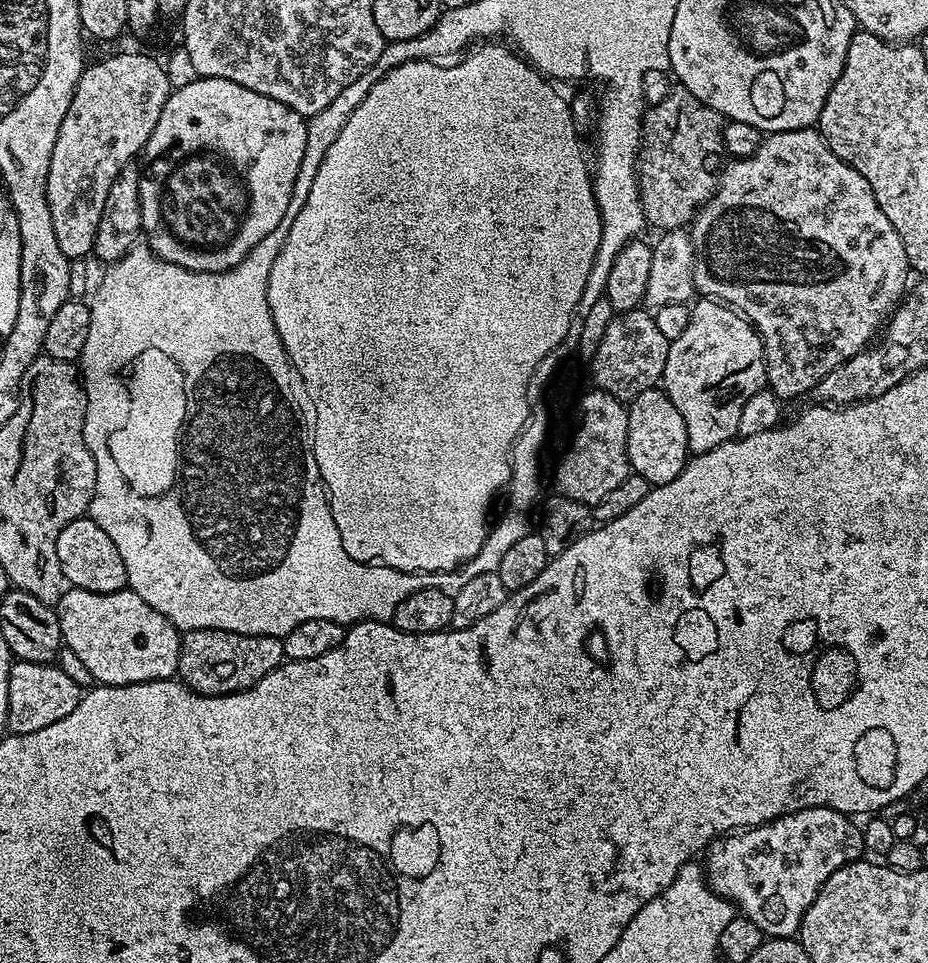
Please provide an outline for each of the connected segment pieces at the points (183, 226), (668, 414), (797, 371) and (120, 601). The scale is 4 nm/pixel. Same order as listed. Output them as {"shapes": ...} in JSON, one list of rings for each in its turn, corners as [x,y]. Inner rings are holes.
{"shapes":[[[[192,78],[189,84],[169,95],[158,126],[154,126],[147,142],[149,149],[176,149],[169,160],[156,160],[143,169],[140,177],[143,231],[160,232],[165,228],[180,240],[180,244],[169,246],[167,255],[186,268],[222,272],[241,264],[249,250],[282,222],[306,154],[307,133],[305,117],[274,98],[266,98],[266,94],[246,90],[246,86],[222,78]],[[180,148],[197,148],[201,156],[184,160]],[[220,156],[228,159],[221,172]],[[204,172],[212,180],[219,176],[228,180],[232,172],[245,176],[248,196],[240,188],[188,188],[188,184],[202,183]]],[[[659,387],[642,390],[627,405],[628,462],[631,471],[646,478],[649,486],[674,482],[690,459],[686,422],[678,414],[678,406]]],[[[815,127],[765,135],[753,156],[747,160],[733,159],[731,163],[729,168],[727,165],[723,169],[715,194],[701,206],[696,213],[696,219],[690,225],[696,255],[694,286],[701,297],[718,300],[721,304],[735,308],[745,320],[752,323],[764,347],[767,387],[777,401],[796,400],[799,396],[804,396],[807,392],[809,395],[815,390],[820,379],[830,374],[834,366],[854,358],[854,354],[858,354],[861,348],[873,343],[874,337],[885,327],[886,321],[903,301],[909,287],[910,269],[906,250],[902,246],[902,238],[898,238],[898,230],[890,226],[890,218],[886,218],[882,206],[878,206],[878,198],[874,198],[870,182],[866,182],[866,178],[862,178],[858,170],[842,162],[842,158],[838,158],[838,154],[830,150],[830,146]]],[[[69,587],[58,605],[60,618],[60,634],[63,643],[78,658],[82,658],[86,670],[90,670],[93,681],[103,686],[113,684],[116,688],[123,684],[141,684],[151,680],[170,680],[178,673],[178,658],[180,657],[180,637],[178,629],[168,621],[158,610],[146,606],[138,594],[131,590],[98,594],[90,590]]]]}

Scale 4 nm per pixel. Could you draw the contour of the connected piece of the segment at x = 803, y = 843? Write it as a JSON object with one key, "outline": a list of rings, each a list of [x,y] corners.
{"outline":[[[803,808],[797,812],[787,812],[785,816],[779,816],[776,820],[771,820],[769,824],[762,824],[759,828],[749,828],[747,830],[737,831],[735,834],[724,834],[712,841],[706,849],[706,857],[708,856],[708,864],[706,863],[706,879],[709,888],[721,896],[722,899],[728,900],[743,915],[748,917],[750,922],[754,922],[764,931],[765,937],[768,938],[792,938],[799,933],[800,923],[806,914],[806,910],[814,902],[814,898],[818,898],[818,894],[822,890],[822,886],[826,882],[826,878],[830,878],[830,874],[834,874],[834,870],[838,870],[842,866],[852,863],[854,860],[861,859],[864,852],[864,837],[861,829],[851,824],[849,817],[845,813],[834,810],[833,808]]]}

